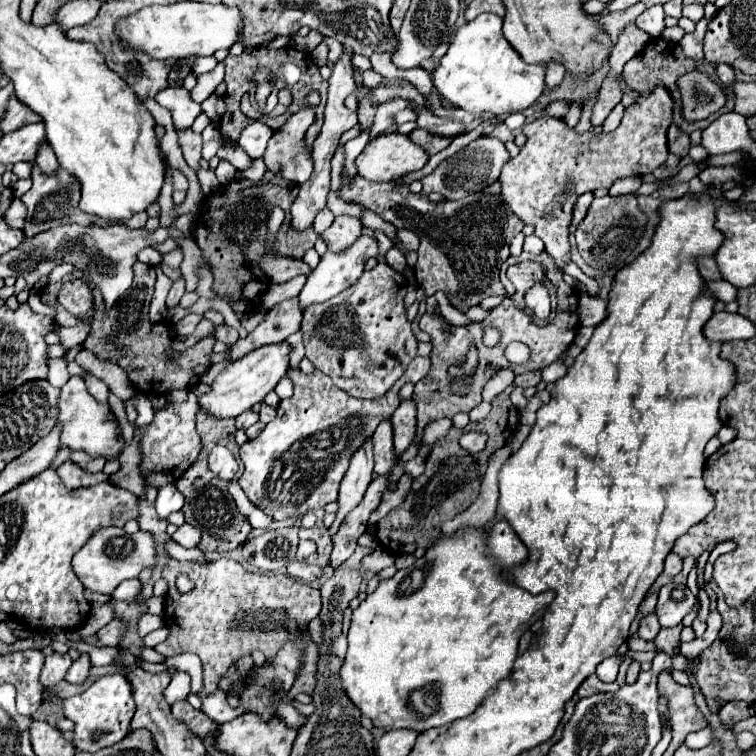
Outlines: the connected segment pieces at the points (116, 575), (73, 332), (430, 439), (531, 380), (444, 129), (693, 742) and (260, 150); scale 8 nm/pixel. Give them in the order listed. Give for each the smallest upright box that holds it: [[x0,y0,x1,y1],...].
[[72,528,156,594],[54,322,90,350],[424,418,452,446],[514,371,541,389],[416,110,462,136],[684,728,712,748],[238,120,272,158]]

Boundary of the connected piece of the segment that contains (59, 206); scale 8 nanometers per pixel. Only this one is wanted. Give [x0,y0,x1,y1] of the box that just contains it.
[22,166,116,236]

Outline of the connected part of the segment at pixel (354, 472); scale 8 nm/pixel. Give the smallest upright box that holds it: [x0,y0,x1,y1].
[328,440,374,536]

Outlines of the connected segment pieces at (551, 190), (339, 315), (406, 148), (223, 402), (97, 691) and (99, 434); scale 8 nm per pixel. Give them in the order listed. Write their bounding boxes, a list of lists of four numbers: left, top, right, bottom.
[[500,86,674,266],[302,262,418,398],[356,132,428,182],[198,342,292,418],[62,674,136,752],[60,376,124,456]]

